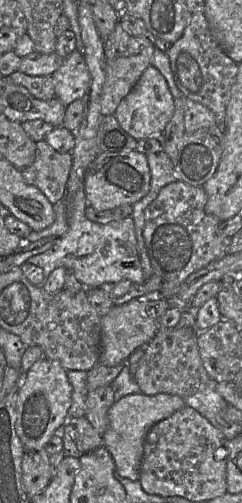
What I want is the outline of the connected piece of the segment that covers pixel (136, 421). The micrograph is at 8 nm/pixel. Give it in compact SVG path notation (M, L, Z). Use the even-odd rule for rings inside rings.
M131 394L115 401L108 411L108 427L102 435L103 446L110 452L116 472L123 478L138 481L144 454L144 442L150 429L186 405L185 399L172 394Z

